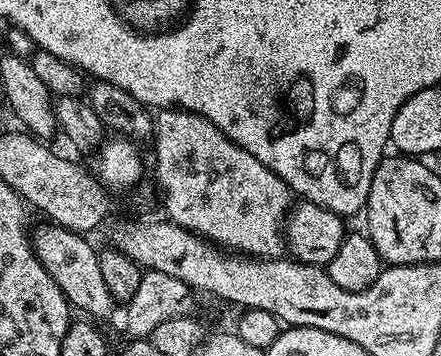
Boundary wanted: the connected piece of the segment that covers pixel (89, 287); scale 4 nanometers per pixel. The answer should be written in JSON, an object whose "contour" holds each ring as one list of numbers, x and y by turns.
{"contour":[[44,223,45,226,35,230,32,233,31,241,33,243,33,250,36,252,36,256,40,263,44,265,48,274,57,284,64,296,68,299,70,305,77,311,77,309,85,312,86,317,101,320,97,318,107,317,113,310,113,306,116,307,116,300,113,298,109,288,105,284,100,271,98,262,98,251,96,247,92,247,88,242,89,240,81,234,73,233,69,229,64,229,61,226,55,226,53,223]]}

